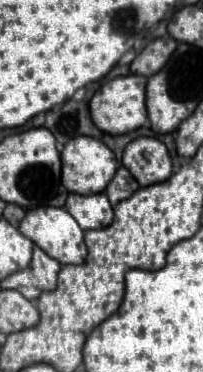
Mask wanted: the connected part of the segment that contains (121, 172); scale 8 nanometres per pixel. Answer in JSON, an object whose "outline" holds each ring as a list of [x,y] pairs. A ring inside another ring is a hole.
{"outline":[[[119,168],[117,170],[117,176],[109,182],[109,188],[105,190],[105,194],[109,196],[109,202],[115,206],[117,202],[133,196],[135,192],[139,190],[139,184],[137,180],[131,176],[131,172],[127,168]]]}

